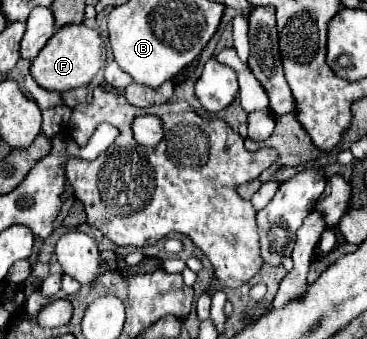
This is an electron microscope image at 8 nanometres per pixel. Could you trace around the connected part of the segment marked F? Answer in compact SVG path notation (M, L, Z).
M68 24L56 30L56 34L48 40L48 44L32 60L30 74L36 80L36 84L42 86L44 90L56 90L56 92L74 90L90 84L90 80L106 62L104 54L106 54L104 42L94 28L88 28L84 24Z

